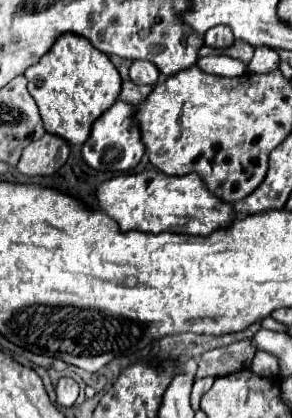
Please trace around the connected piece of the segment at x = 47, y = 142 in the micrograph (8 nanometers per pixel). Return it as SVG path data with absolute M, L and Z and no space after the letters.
M45 133L39 141L25 147L17 163L17 171L29 177L53 175L65 165L69 153L71 153L71 145L63 137Z

